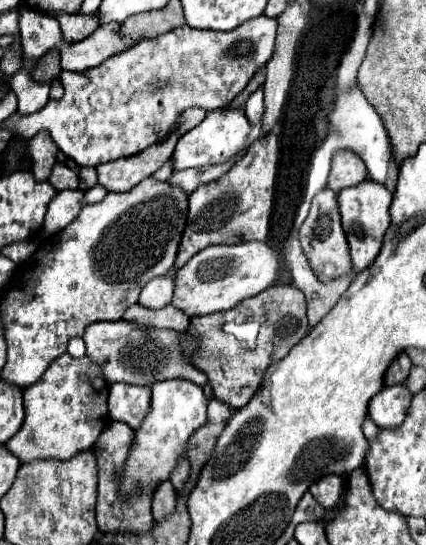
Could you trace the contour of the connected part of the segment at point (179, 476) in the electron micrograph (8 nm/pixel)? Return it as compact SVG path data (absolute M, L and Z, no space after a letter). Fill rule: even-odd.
M182 458L173 470L170 481L175 490L179 493L183 489L183 485L187 481L190 473L190 463L187 458Z

